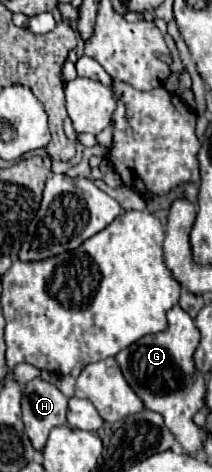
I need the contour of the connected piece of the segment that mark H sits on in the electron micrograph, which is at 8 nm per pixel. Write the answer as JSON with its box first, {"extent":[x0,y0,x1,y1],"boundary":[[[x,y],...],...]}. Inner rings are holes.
{"extent":[21,377,67,451],"boundary":[[[35,377],[23,385],[21,409],[25,433],[31,439],[33,447],[41,451],[49,431],[65,423],[67,397],[53,383]]]}

